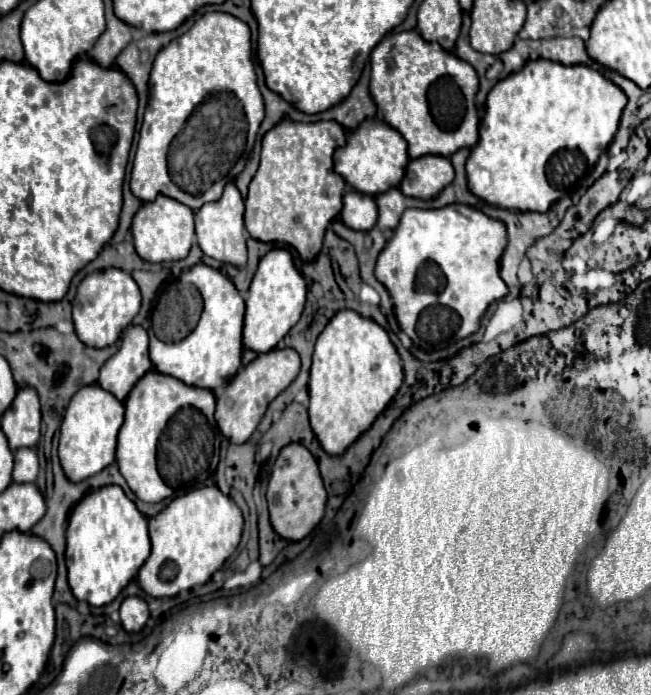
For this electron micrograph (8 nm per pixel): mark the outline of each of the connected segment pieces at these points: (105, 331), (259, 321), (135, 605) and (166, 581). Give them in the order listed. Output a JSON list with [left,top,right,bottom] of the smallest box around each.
[[73,268,141,348],[243,248,307,352],[119,596,149,632],[139,486,243,596]]

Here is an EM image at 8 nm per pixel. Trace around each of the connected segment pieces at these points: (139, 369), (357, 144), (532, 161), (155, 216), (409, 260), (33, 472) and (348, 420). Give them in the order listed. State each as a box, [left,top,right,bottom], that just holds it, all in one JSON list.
[[97,326,151,400],[333,118,409,196],[467,58,625,212],[133,196,193,262],[375,204,507,350],[13,448,39,482],[309,310,403,452]]

